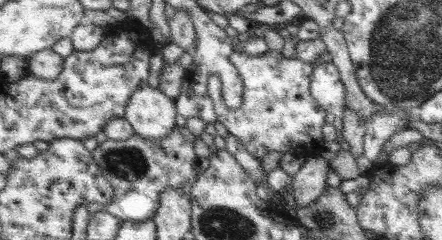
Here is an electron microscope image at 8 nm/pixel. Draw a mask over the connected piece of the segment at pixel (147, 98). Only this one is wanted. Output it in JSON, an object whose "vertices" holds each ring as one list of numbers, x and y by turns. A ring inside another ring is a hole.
{"vertices":[[144,84,132,94,128,121,144,139,167,138,176,127,176,104,171,96]]}

